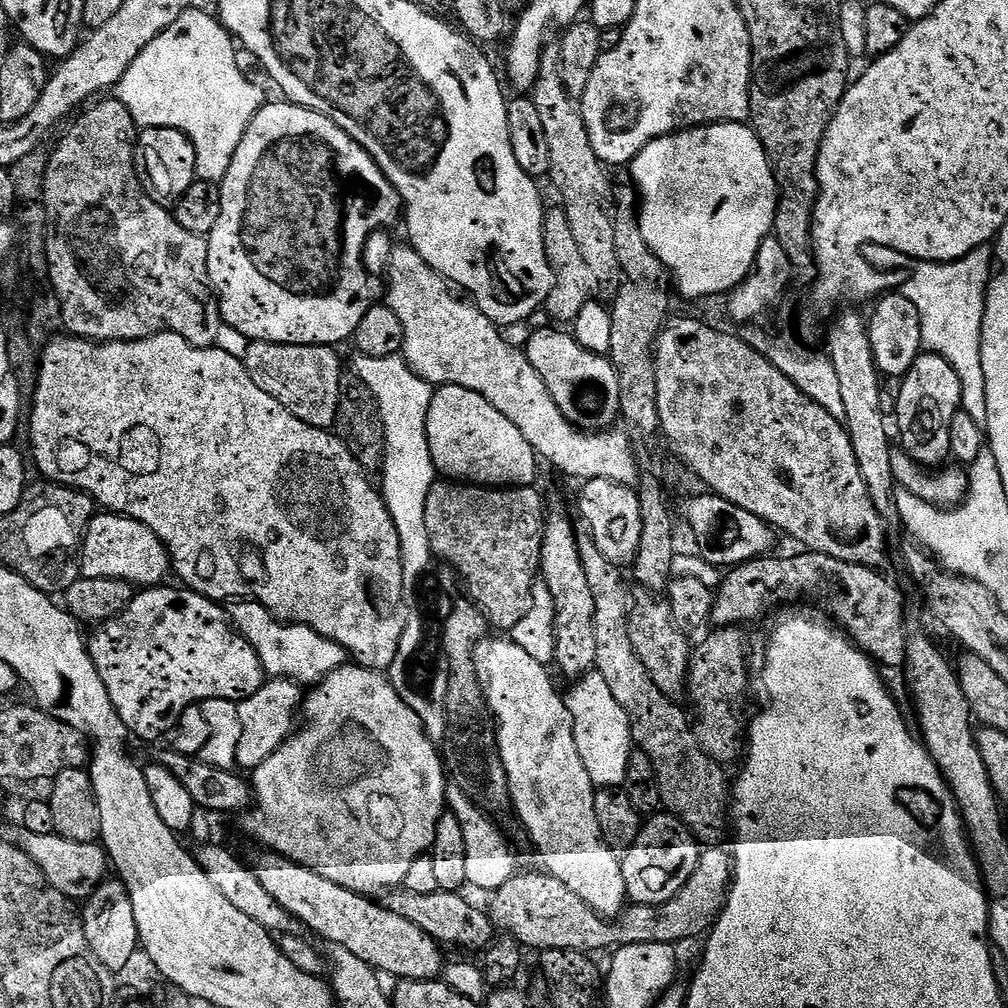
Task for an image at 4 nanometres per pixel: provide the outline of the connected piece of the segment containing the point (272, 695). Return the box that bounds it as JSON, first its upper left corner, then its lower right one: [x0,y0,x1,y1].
[236,678,302,769]

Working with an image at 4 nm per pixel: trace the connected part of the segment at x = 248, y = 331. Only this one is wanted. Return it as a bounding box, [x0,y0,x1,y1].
[206,102,402,346]

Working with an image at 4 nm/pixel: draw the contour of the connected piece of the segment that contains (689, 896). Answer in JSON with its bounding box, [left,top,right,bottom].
[490,846,732,954]

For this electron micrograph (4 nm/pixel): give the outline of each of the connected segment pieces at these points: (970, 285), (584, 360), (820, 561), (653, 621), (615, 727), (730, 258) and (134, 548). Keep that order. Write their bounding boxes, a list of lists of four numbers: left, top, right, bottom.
[[902,247,994,426],[526,326,620,433],[711,550,910,669],[628,594,693,698],[566,672,634,789],[630,123,778,300],[78,514,169,586]]

